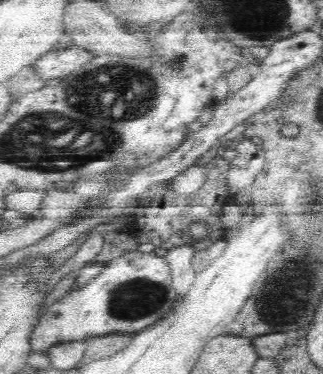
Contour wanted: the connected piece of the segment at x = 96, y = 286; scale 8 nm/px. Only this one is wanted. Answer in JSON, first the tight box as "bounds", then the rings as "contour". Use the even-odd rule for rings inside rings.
{"bounds":[30,249,179,358],"contour":[[[141,249],[126,252],[123,256],[105,263],[105,266],[87,281],[84,286],[73,288],[69,293],[50,304],[38,324],[35,325],[30,340],[33,350],[41,354],[39,358],[45,358],[49,349],[61,343],[86,340],[111,332],[134,333],[145,326],[151,326],[155,320],[159,320],[161,316],[169,312],[169,306],[173,306],[173,300],[179,296],[177,290],[173,289],[173,277],[171,277],[169,263],[153,252],[143,253]]]}

